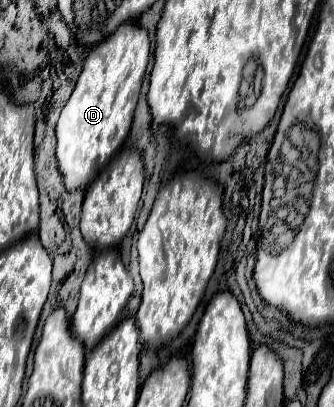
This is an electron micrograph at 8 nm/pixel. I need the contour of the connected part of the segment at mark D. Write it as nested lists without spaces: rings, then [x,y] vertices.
[[[136,23],[120,25],[104,43],[88,53],[74,93],[56,125],[56,159],[68,191],[86,189],[128,137],[148,57],[148,31]]]

